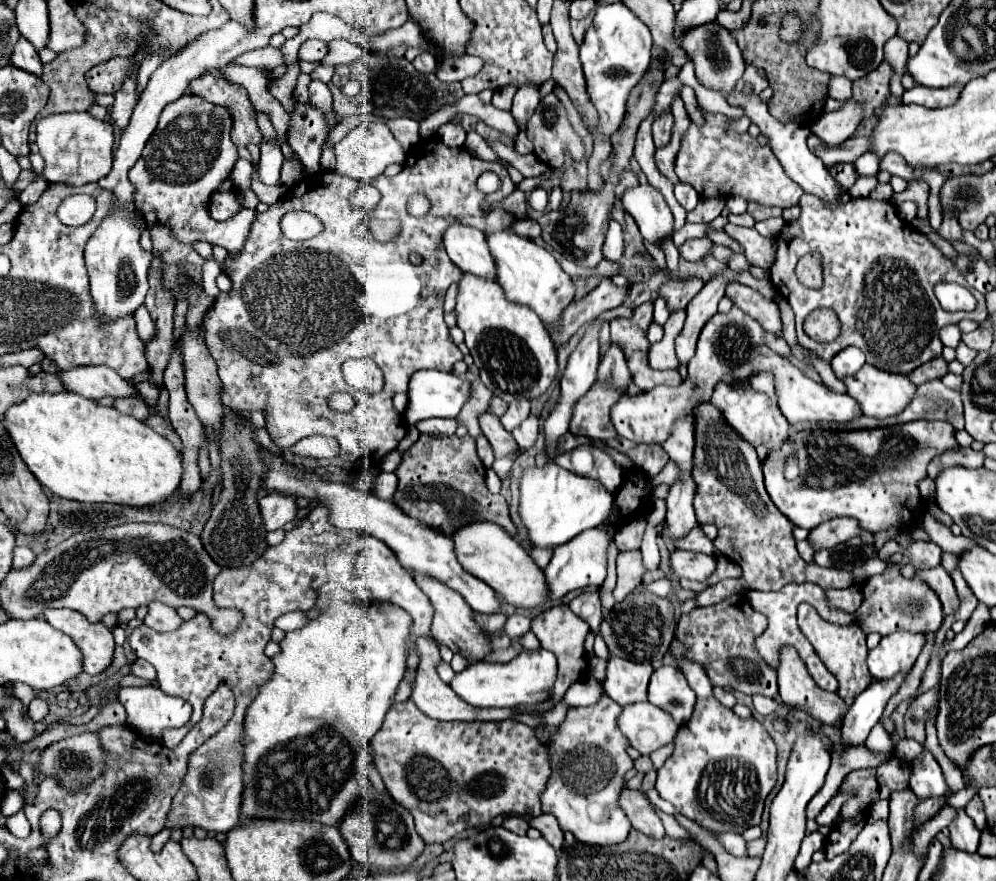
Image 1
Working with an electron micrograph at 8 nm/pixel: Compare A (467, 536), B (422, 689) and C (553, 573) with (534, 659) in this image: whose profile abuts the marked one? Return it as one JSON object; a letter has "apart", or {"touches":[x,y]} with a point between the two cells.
{"A":"apart","B":{"touches":[474,705]},"C":"apart"}

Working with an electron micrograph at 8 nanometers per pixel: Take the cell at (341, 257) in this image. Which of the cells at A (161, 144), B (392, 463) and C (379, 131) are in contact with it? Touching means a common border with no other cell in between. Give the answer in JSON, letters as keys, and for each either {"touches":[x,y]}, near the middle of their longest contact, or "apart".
{"A":{"touches":[246,237]},"B":{"touches":[387,453]},"C":{"touches":[346,176]}}

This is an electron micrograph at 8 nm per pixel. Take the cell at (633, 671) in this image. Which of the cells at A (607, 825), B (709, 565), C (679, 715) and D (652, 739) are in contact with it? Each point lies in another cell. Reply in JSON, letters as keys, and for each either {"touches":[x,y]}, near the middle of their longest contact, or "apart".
{"A":{"touches":[612,699]},"B":"apart","C":{"touches":[648,683]},"D":{"touches":[635,702]}}

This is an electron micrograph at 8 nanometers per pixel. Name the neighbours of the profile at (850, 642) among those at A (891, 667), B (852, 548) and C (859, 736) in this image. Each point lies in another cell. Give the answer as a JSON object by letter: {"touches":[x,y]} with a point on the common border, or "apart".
{"A":{"touches":[868,667]},"B":"apart","C":{"touches":[861,692]}}

